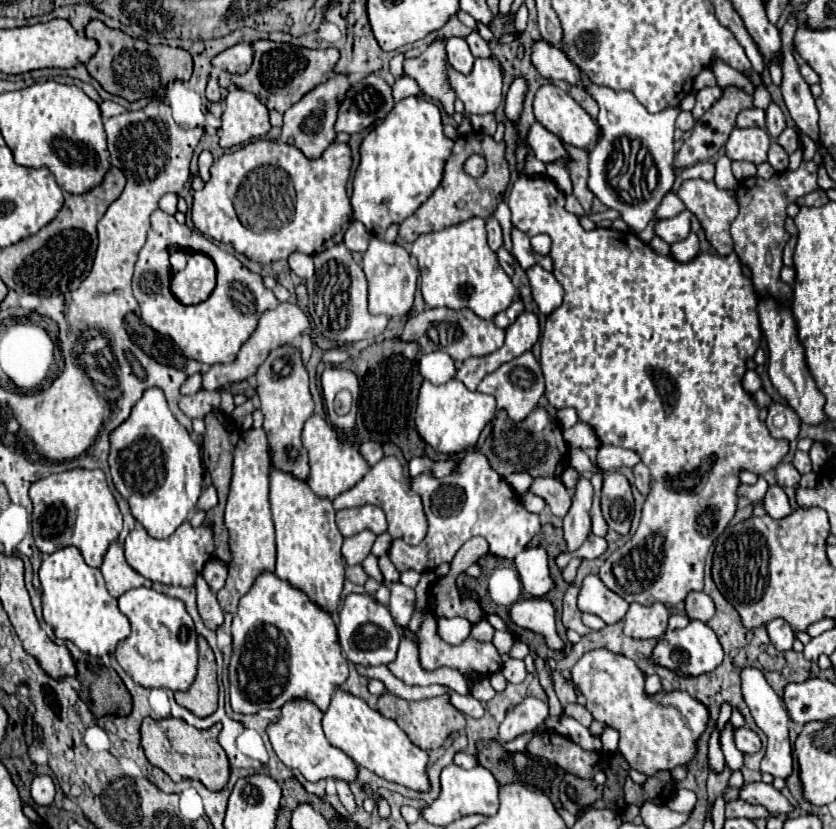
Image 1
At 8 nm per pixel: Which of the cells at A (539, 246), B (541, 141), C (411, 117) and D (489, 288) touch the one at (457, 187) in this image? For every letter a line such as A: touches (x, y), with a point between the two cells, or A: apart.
A: apart
B: apart
C: touches (434, 190)
D: touches (446, 227)

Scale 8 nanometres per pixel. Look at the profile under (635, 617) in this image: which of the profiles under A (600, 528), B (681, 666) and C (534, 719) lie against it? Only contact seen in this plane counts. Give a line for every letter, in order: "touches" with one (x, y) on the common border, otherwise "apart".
A: apart
B: touches (662, 634)
C: apart

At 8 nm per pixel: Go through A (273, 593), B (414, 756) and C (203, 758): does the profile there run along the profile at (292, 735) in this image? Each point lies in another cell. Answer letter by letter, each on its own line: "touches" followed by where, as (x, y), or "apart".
A: touches (304, 697)
B: touches (335, 745)
C: apart

